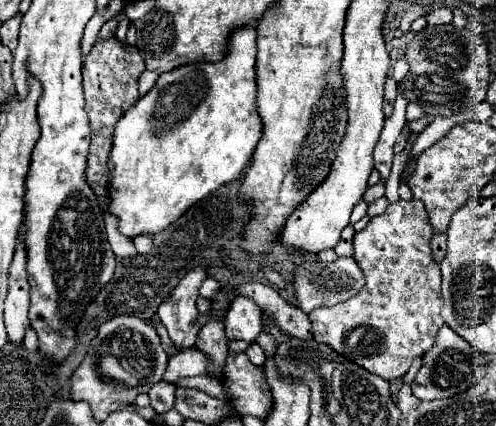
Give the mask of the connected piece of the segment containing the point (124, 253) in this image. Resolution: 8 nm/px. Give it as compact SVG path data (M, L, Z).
M105 210L103 216L105 216L105 224L107 224L107 238L109 238L109 244L111 244L113 252L115 252L115 256L121 256L121 258L135 256L137 250L135 250L133 242L117 230L117 226L119 226L119 218L113 216L109 210Z

